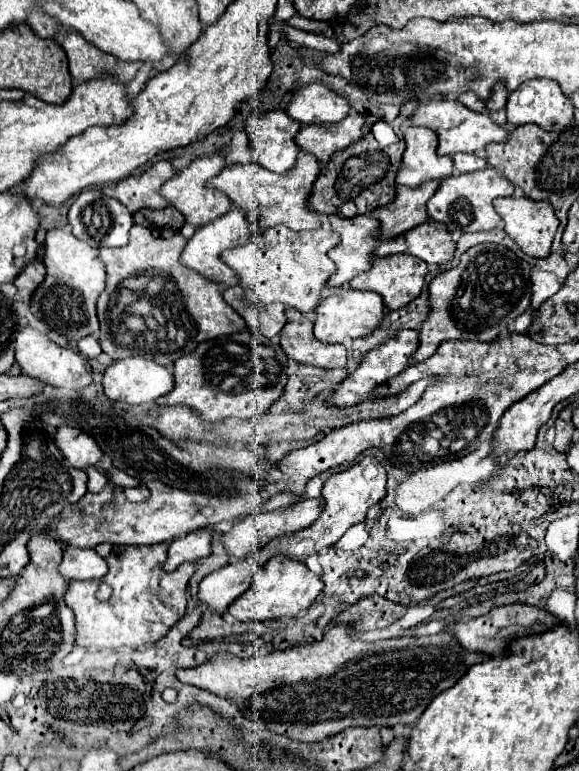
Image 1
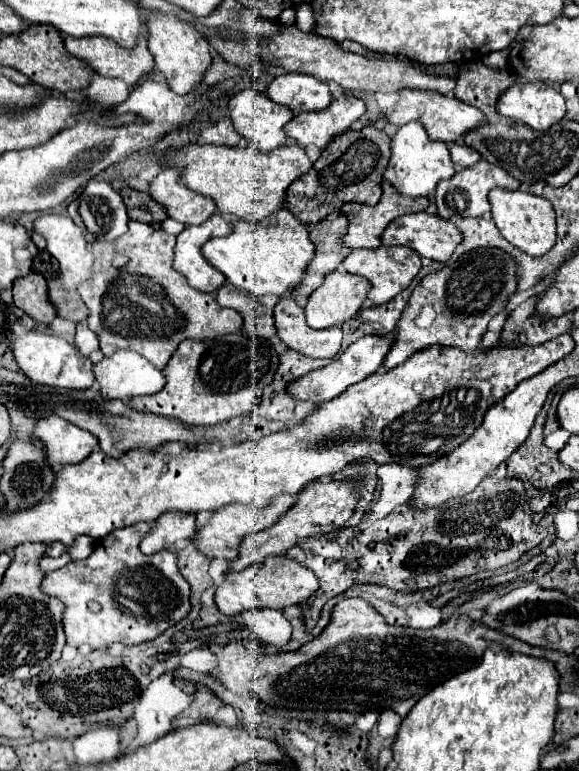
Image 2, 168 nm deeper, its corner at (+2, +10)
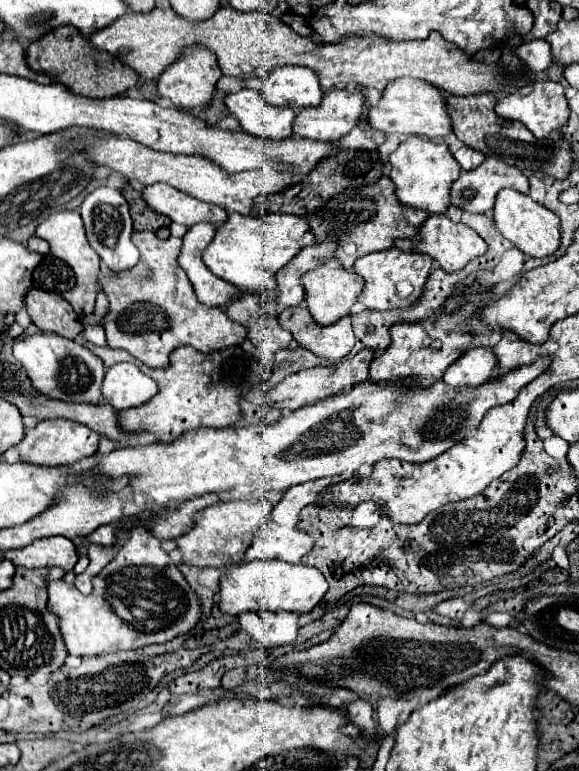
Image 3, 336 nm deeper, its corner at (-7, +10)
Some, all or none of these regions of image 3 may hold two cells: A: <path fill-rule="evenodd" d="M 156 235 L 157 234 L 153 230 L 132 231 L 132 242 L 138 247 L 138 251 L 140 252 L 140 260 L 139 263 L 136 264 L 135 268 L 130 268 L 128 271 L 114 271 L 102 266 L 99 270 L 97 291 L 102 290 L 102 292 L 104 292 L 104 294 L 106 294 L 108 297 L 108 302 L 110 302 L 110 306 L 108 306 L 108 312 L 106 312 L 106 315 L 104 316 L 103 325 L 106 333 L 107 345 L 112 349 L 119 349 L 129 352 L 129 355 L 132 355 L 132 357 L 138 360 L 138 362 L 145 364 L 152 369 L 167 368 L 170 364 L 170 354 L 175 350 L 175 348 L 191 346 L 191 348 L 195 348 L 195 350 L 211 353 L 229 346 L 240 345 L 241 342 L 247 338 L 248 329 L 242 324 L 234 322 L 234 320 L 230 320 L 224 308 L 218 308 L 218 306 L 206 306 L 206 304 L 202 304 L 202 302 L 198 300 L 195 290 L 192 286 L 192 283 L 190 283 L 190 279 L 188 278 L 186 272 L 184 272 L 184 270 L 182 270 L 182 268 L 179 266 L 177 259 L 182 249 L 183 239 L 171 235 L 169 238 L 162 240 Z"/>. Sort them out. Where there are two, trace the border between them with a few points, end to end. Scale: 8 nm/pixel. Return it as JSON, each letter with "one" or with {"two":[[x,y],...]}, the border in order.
{"A":"one"}

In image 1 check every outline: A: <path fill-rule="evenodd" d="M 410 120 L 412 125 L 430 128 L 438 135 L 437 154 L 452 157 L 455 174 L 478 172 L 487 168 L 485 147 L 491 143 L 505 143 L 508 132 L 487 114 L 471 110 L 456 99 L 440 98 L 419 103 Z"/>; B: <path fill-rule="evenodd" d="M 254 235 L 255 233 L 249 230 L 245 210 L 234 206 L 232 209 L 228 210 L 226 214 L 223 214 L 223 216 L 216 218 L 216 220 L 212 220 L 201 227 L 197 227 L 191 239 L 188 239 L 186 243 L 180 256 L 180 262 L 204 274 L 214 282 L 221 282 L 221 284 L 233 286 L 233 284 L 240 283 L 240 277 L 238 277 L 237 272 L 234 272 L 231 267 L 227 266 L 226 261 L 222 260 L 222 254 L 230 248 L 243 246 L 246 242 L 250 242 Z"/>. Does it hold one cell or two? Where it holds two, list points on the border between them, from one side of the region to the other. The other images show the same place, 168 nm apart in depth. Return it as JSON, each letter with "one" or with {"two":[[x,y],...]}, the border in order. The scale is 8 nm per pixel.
{"A":{"two":[[483,154],[481,152],[458,152],[451,156]]},"B":"one"}

